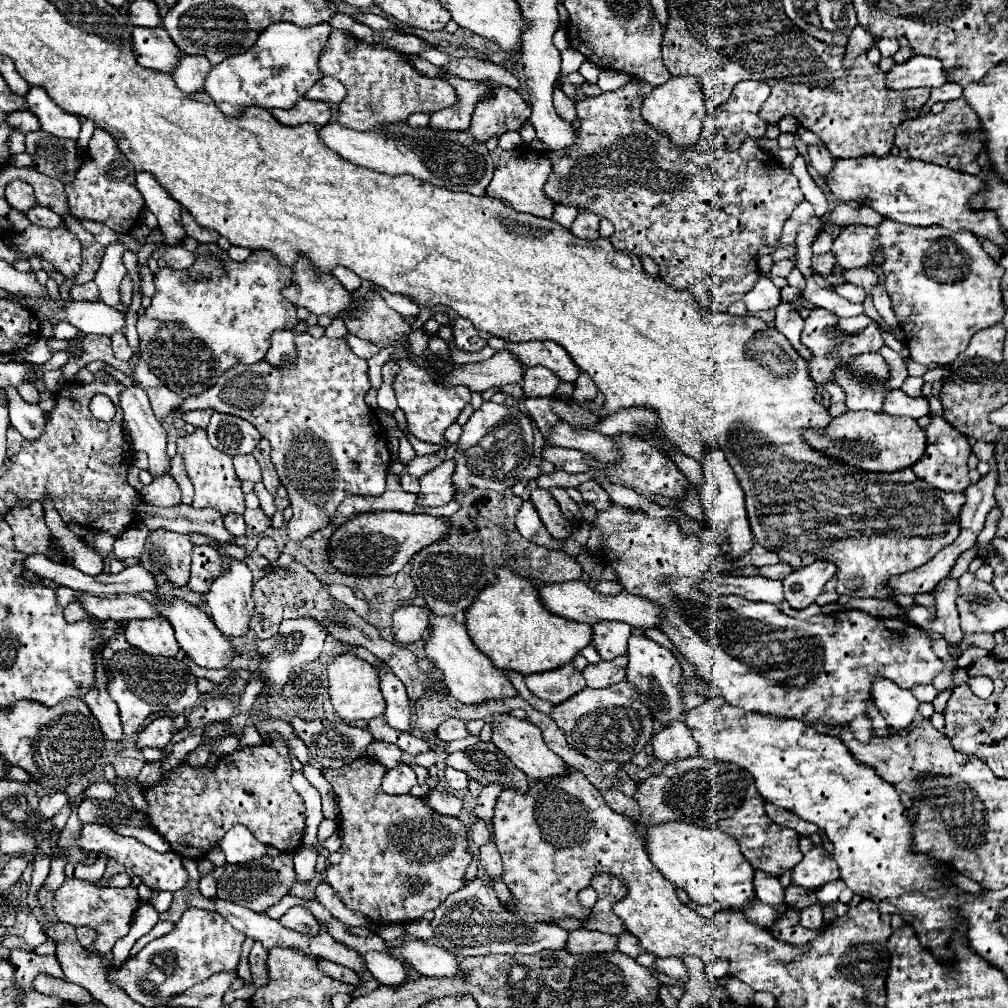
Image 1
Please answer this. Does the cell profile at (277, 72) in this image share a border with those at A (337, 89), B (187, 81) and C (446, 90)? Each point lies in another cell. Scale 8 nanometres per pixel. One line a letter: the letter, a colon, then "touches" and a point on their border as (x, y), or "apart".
A: touches (313, 85)
B: touches (207, 77)
C: touches (322, 51)

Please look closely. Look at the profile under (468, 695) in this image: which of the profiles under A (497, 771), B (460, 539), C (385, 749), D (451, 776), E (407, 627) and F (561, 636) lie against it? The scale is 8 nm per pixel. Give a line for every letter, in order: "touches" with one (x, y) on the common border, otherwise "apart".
A: apart
B: touches (441, 616)
C: apart
D: apart
E: touches (429, 626)
F: touches (481, 650)

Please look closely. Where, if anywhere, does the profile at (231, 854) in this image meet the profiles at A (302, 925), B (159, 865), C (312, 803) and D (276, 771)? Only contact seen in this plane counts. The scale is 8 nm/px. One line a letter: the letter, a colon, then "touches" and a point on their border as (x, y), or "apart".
A: apart
B: apart
C: apart
D: touches (247, 830)

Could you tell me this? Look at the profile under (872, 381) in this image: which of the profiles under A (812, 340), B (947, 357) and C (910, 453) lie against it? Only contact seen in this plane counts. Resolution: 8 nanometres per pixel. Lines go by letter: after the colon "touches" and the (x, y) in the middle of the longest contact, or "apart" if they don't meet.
A: touches (850, 360)
B: apart
C: touches (864, 409)

